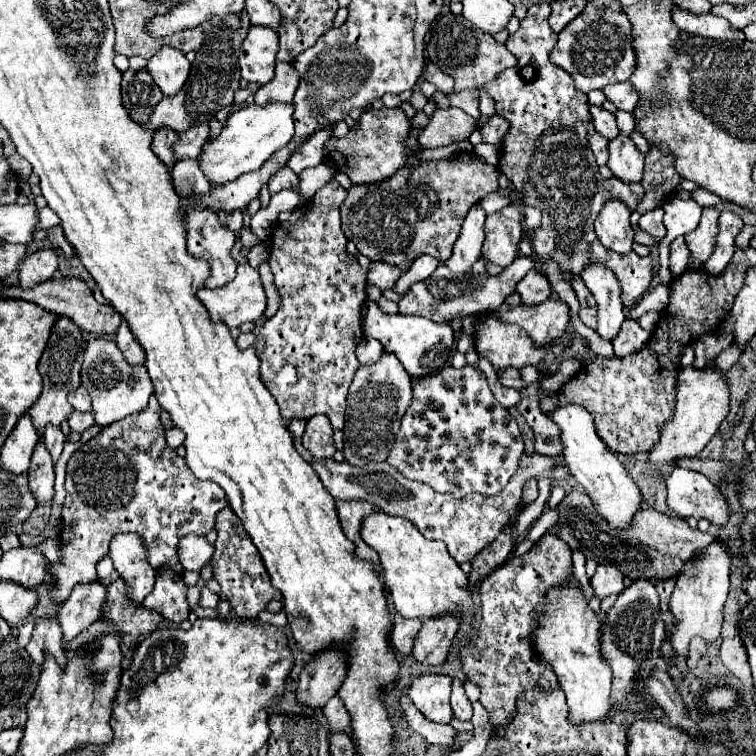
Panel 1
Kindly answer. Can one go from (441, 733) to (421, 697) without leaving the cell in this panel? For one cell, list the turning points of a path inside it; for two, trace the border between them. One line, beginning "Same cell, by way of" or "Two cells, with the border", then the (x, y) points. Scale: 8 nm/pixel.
Two cells, with the border (407, 693), (412, 704), (428, 720), (450, 725)

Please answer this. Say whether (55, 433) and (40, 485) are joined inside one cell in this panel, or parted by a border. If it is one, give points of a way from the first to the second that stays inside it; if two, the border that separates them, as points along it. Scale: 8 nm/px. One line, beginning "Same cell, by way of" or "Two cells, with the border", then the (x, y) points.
Two cells, with the border (43, 443), (46, 445), (46, 448), (48, 449), (50, 456), (52, 457), (53, 463), (55, 464)

